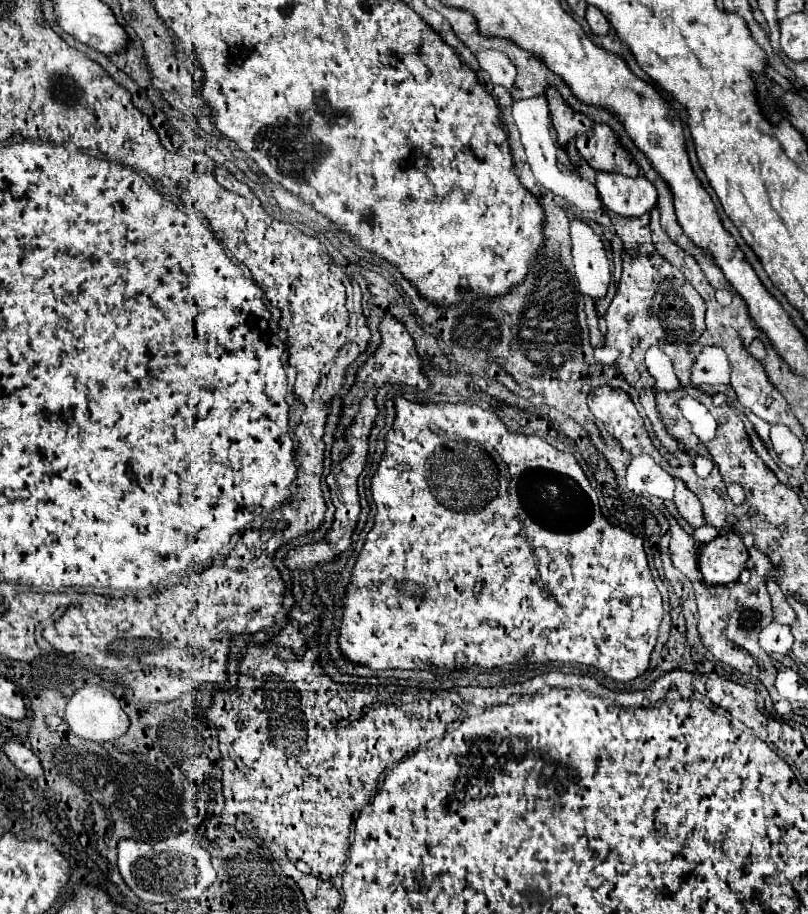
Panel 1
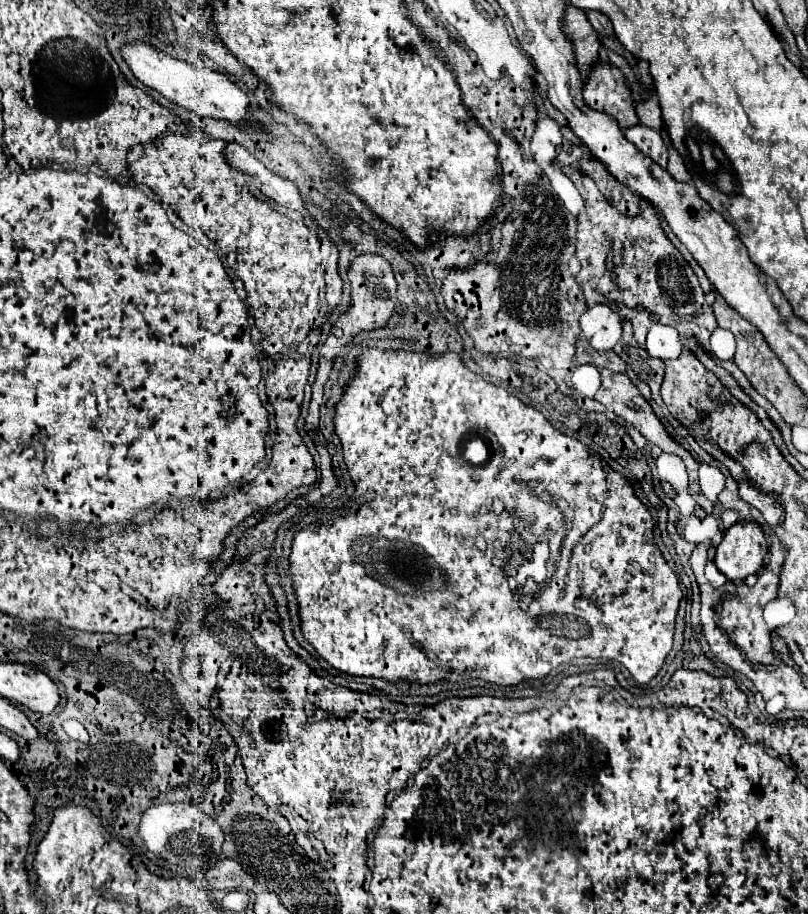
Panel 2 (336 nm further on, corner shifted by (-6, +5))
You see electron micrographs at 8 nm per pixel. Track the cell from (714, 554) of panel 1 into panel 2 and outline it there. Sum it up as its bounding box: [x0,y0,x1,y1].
[714,522,768,582]

